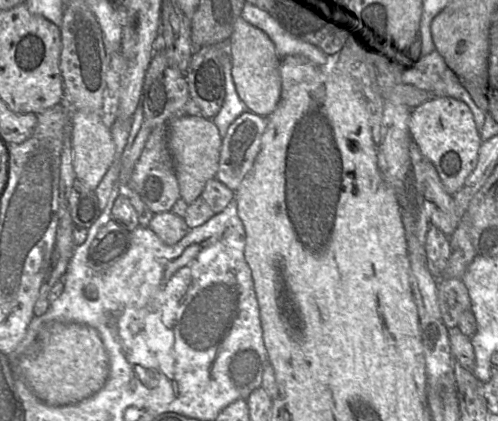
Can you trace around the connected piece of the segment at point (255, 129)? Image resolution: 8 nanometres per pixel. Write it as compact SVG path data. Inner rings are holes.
M246 110L234 120L222 138L215 178L233 192L236 192L254 165L266 123L266 117Z

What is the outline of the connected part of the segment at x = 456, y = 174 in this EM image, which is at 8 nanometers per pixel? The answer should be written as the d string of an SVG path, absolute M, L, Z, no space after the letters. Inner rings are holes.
M451 104L422 105L411 112L409 132L420 153L434 166L445 191L455 195L476 167L482 144L472 117Z

